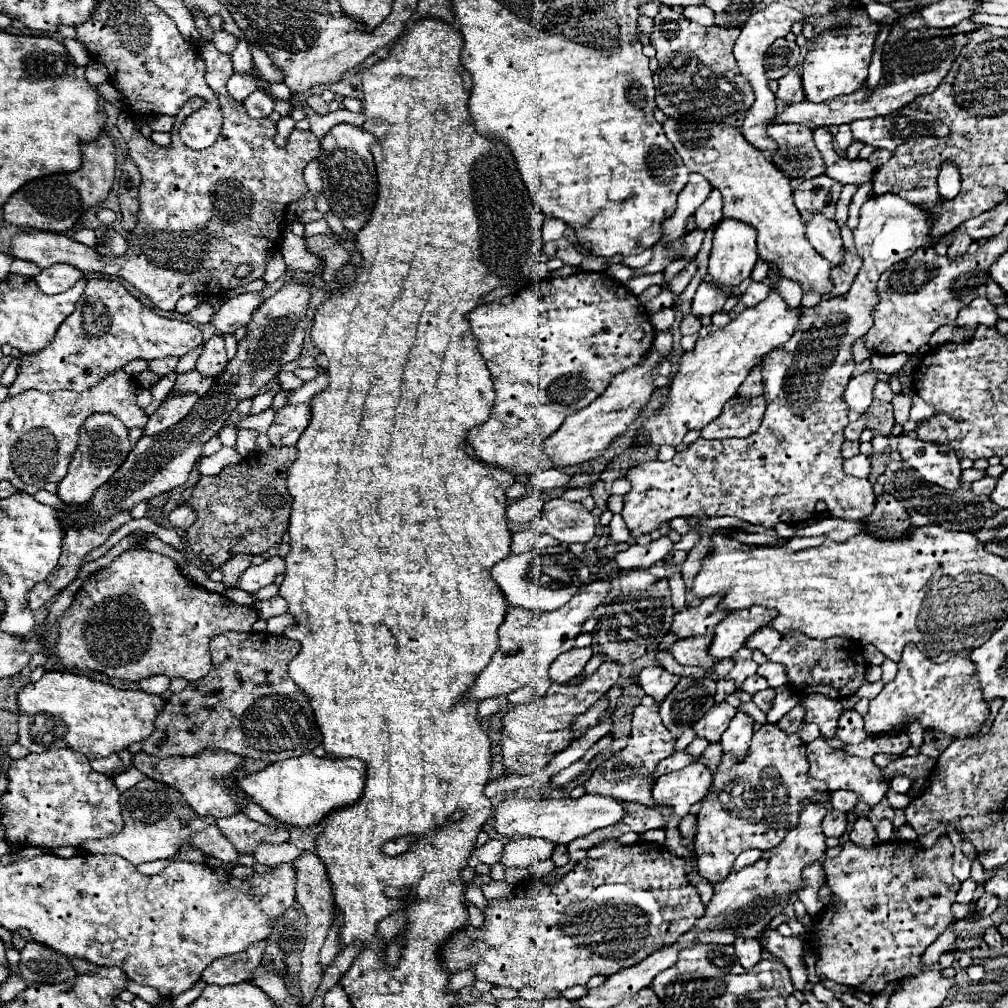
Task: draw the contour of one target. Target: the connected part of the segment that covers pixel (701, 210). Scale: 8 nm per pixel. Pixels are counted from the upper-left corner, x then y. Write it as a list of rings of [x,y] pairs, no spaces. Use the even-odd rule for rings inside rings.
[[[712,189],[708,199],[696,211],[696,229],[708,229],[712,223],[720,223],[722,219],[722,197],[718,189]]]

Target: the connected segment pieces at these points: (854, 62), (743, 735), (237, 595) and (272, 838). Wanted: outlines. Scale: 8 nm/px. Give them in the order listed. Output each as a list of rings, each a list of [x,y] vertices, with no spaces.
[[[858,9],[858,11],[860,13],[854,13],[846,27],[824,33],[814,41],[816,43],[814,49],[808,51],[802,67],[802,85],[808,101],[822,103],[840,95],[848,95],[866,83],[868,63],[872,57],[878,23],[872,21],[864,9]]]
[[[742,711],[736,713],[736,717],[730,721],[728,729],[722,735],[722,751],[730,757],[740,761],[740,757],[746,755],[748,747],[750,747],[750,739],[752,739],[752,725],[754,719]]]
[[[226,589],[224,595],[226,595],[230,601],[234,601],[234,603],[244,603],[244,605],[248,605],[248,607],[254,605],[254,597],[252,597],[250,593],[246,593],[246,591],[240,591],[240,589]]]
[[[234,813],[232,817],[222,817],[216,821],[220,831],[236,845],[240,853],[252,853],[252,849],[262,843],[284,843],[288,841],[288,831],[284,827],[274,825],[262,825],[258,821],[252,821],[244,813]]]

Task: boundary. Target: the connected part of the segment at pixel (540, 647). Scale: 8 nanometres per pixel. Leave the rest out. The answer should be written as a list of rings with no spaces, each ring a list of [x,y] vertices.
[[[596,581],[588,585],[586,589],[580,589],[572,601],[568,601],[564,607],[550,611],[550,613],[532,613],[528,609],[508,609],[504,623],[500,625],[500,643],[498,651],[494,653],[492,661],[484,667],[484,671],[478,675],[476,683],[468,689],[466,697],[482,701],[488,697],[508,695],[524,685],[534,685],[538,679],[548,675],[548,665],[552,661],[572,649],[572,639],[580,633],[582,623],[592,615],[594,607],[602,605],[606,599],[606,583]]]

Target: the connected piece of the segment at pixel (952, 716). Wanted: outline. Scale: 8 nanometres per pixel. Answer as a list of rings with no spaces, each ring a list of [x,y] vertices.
[[[908,643],[894,681],[886,683],[882,693],[870,701],[868,713],[864,715],[864,731],[868,735],[892,733],[910,727],[912,721],[918,721],[924,729],[946,733],[952,739],[966,739],[978,735],[988,717],[990,709],[982,697],[972,659],[956,655],[946,663],[932,663],[914,643]]]

